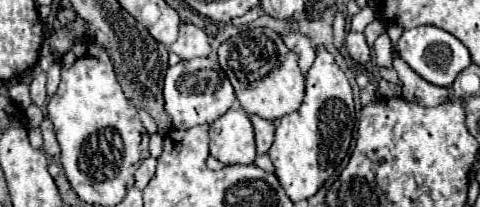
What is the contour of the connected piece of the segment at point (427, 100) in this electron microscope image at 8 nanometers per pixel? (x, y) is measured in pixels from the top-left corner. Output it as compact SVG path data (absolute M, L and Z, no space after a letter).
M392 25L388 29L388 37L392 41L392 67L396 69L398 79L402 83L402 97L412 103L420 103L424 107L436 107L444 103L448 99L448 91L444 87L426 83L426 79L422 79L420 75L414 75L414 71L410 71L410 67L406 67L406 63L402 63L402 59L398 57L396 43L400 35L402 35L400 25Z

